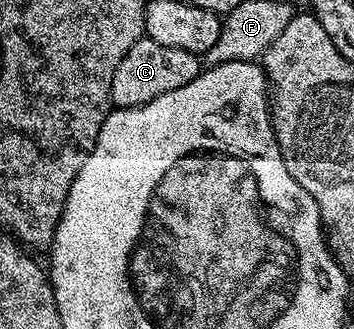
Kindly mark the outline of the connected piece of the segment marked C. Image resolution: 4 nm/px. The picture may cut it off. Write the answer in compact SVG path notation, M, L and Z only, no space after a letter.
M143 36L120 59L120 67L116 67L116 75L112 75L110 88L111 106L120 109L131 109L137 105L148 103L168 91L176 91L176 87L184 87L184 83L192 83L200 72L200 57L197 53L180 51L176 47L164 47L152 38Z

